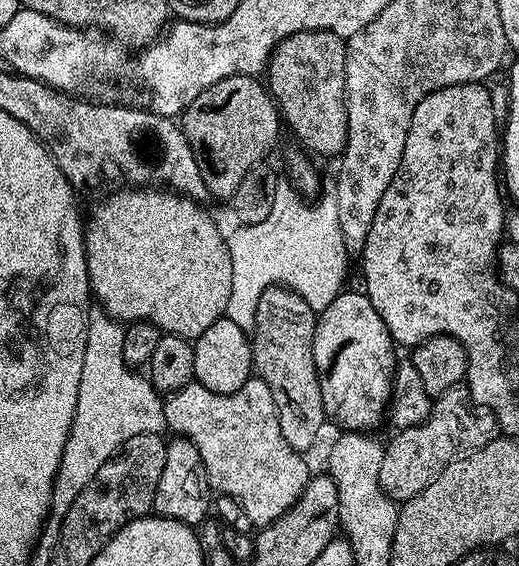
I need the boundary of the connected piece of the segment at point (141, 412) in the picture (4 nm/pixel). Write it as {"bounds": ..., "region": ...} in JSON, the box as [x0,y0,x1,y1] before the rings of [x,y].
{"bounds":[47,309,166,533],"region":[[[97,309],[89,316],[87,349],[83,353],[83,377],[79,377],[79,401],[75,405],[75,417],[67,445],[63,449],[61,468],[57,470],[53,482],[53,499],[49,503],[47,527],[50,532],[56,533],[63,517],[67,517],[67,509],[75,505],[75,497],[79,497],[79,493],[83,493],[83,489],[91,485],[95,473],[99,473],[101,466],[117,454],[126,441],[140,435],[161,435],[166,430],[162,396],[140,370],[129,367],[123,361],[124,332],[125,327],[118,320],[112,319],[106,311]]]}

